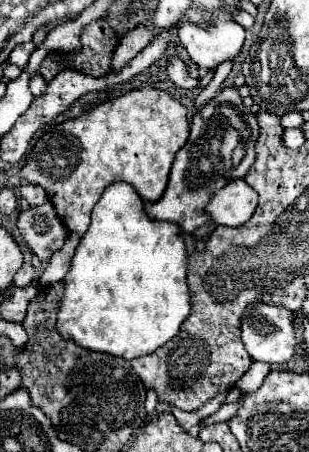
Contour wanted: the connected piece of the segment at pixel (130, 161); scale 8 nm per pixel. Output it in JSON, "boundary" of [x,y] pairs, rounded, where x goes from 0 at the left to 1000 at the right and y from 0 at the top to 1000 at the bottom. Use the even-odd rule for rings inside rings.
{"boundary":[[[447,195],[142,292],[84,345],[65,394],[149,420],[227,522],[204,546],[168,562],[129,624],[175,628],[214,611],[239,549],[291,496],[291,469],[350,407],[414,403],[485,447],[531,429],[557,354],[608,310],[615,283],[602,252],[608,243],[544,204]]]}

